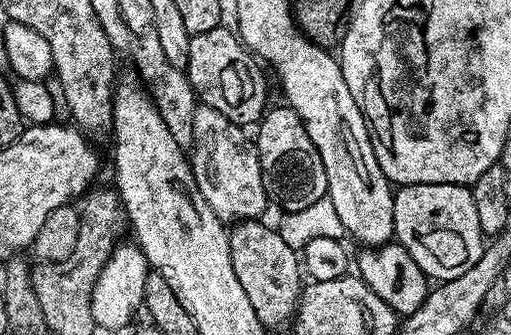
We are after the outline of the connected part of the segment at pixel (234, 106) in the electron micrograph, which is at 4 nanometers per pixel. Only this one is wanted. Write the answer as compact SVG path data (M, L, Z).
M227 26L205 30L205 34L192 36L186 73L191 89L202 103L225 114L229 122L240 126L258 125L269 107L267 80L263 77L260 61L256 59L238 35Z

